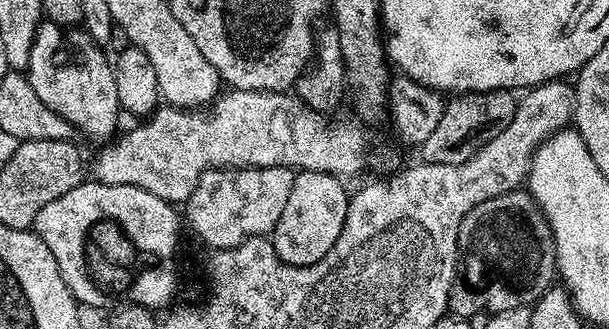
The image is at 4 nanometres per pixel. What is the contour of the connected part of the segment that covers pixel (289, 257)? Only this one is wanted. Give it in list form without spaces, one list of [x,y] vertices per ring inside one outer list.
[[[296,171],[293,174],[290,197],[270,236],[272,247],[283,263],[295,267],[314,265],[314,261],[322,261],[322,257],[334,249],[334,241],[338,241],[346,221],[350,198],[349,188],[344,188],[340,183],[343,182],[337,176],[317,171]]]

